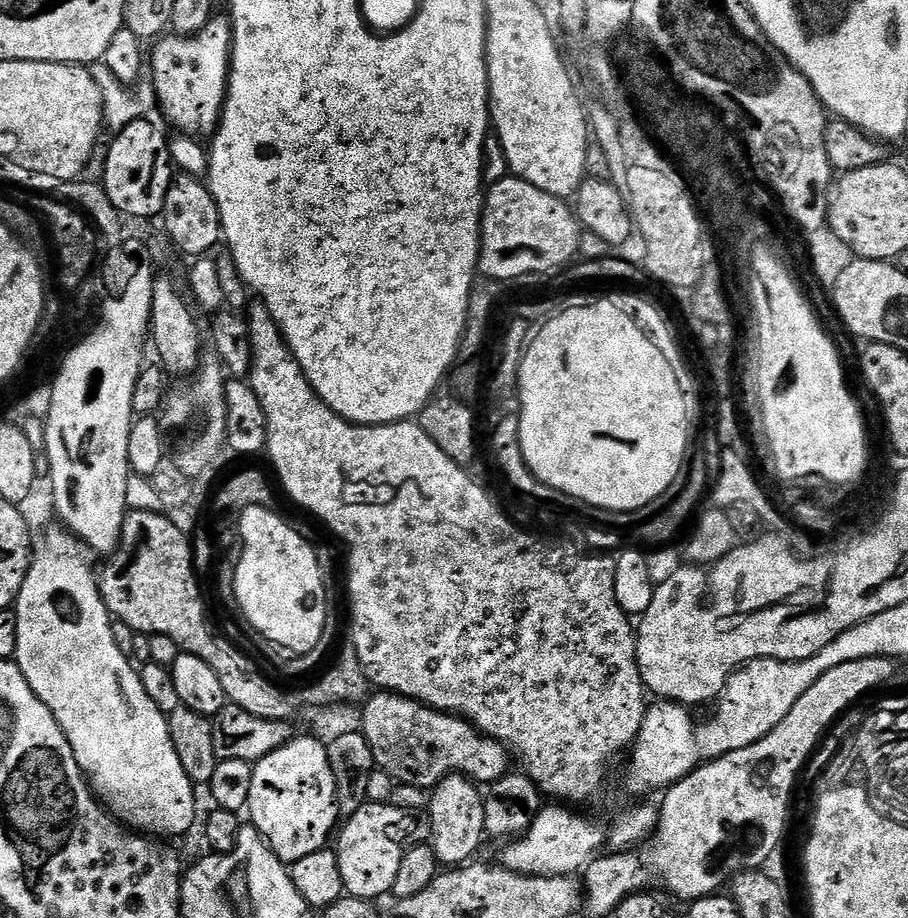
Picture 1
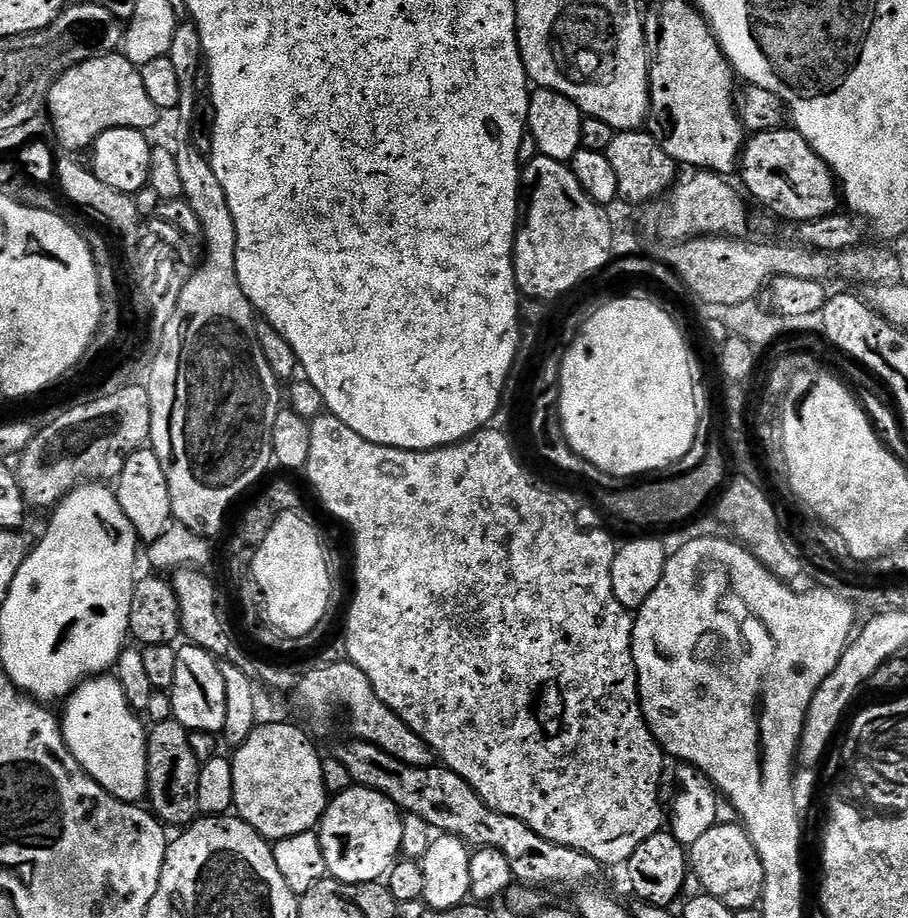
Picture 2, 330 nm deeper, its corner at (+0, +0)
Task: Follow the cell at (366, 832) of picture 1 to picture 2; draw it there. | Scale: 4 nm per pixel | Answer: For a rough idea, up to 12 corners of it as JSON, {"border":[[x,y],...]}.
{"border":[[353,786],[318,835],[331,879],[375,884],[401,855],[402,813]]}

